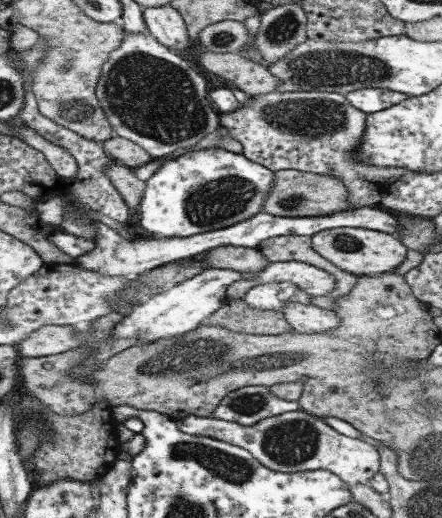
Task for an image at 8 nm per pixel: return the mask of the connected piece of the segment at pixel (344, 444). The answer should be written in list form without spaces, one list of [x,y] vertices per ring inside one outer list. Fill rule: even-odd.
[[[302,409],[267,417],[249,426],[198,416],[186,416],[176,422],[178,429],[188,435],[211,437],[237,445],[249,451],[254,459],[268,469],[282,473],[326,469],[349,485],[367,485],[370,479],[379,472],[380,456],[375,445],[338,433],[323,418]]]

